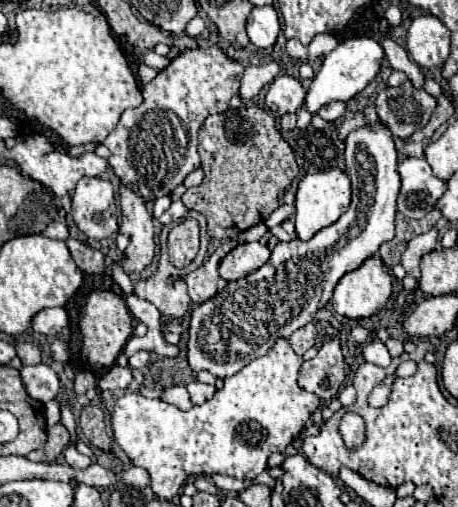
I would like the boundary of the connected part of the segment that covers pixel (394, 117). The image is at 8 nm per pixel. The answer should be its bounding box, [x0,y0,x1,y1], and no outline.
[376,82,436,138]

